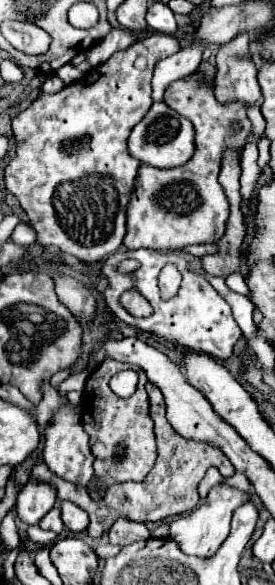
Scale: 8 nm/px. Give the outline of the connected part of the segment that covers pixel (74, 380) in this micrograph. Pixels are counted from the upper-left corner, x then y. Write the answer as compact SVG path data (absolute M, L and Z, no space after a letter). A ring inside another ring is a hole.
M84 369L81 373L71 374L64 383L60 383L58 393L60 393L60 395L66 395L66 393L68 393L68 391L72 391L72 389L82 389L82 387L85 387L89 376L90 369Z

